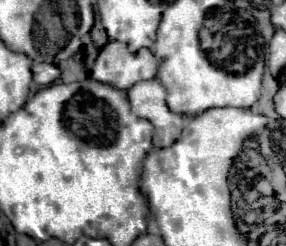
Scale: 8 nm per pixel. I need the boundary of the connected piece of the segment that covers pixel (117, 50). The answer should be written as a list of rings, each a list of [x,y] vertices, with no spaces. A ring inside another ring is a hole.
[[[108,42],[92,68],[92,78],[104,84],[110,84],[120,90],[128,90],[132,84],[140,80],[150,80],[156,76],[158,60],[148,50],[142,48],[136,54],[130,54],[126,44],[120,42]]]

